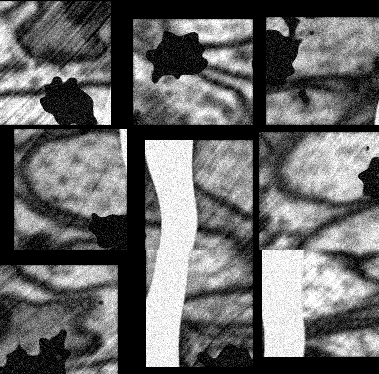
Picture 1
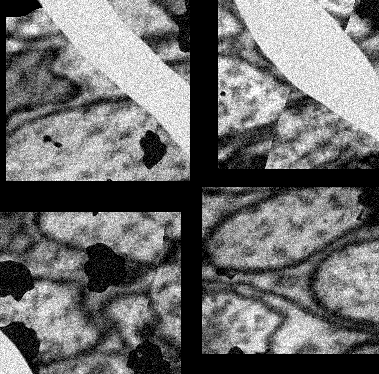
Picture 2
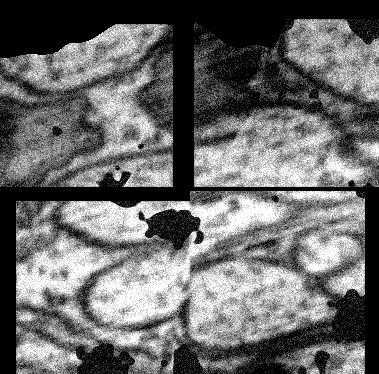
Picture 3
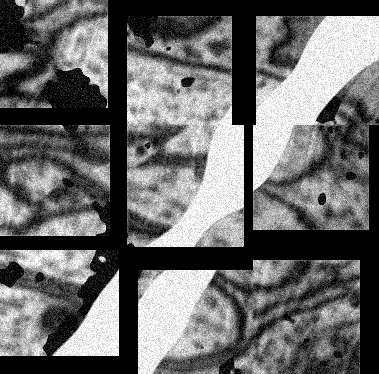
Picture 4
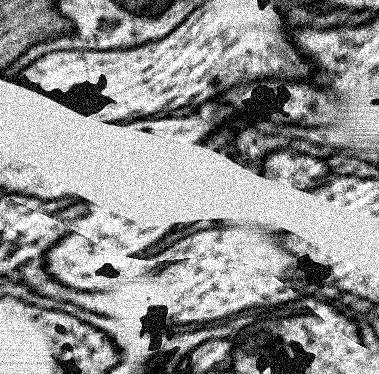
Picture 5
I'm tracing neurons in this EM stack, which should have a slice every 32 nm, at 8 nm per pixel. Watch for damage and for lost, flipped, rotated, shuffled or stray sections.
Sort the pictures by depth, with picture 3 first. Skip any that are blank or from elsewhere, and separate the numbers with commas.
3, 4, 5, 1, 2

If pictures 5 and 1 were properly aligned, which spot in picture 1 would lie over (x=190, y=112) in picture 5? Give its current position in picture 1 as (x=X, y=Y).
(x=349, y=85)

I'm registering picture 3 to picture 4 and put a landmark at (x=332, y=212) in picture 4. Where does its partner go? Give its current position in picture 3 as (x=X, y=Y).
(x=60, y=273)

